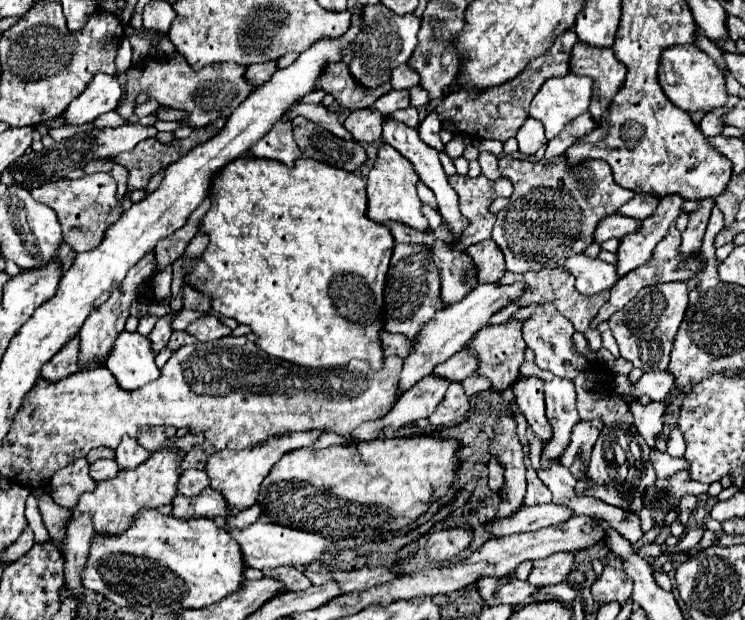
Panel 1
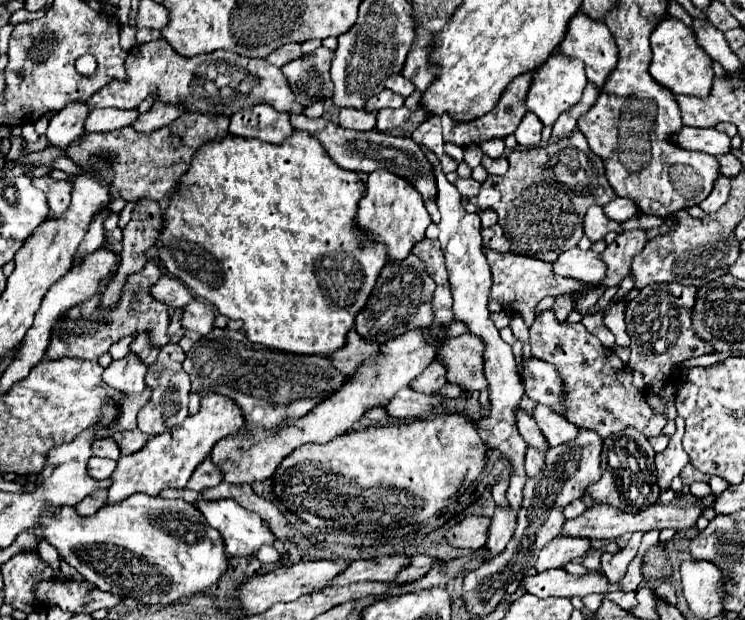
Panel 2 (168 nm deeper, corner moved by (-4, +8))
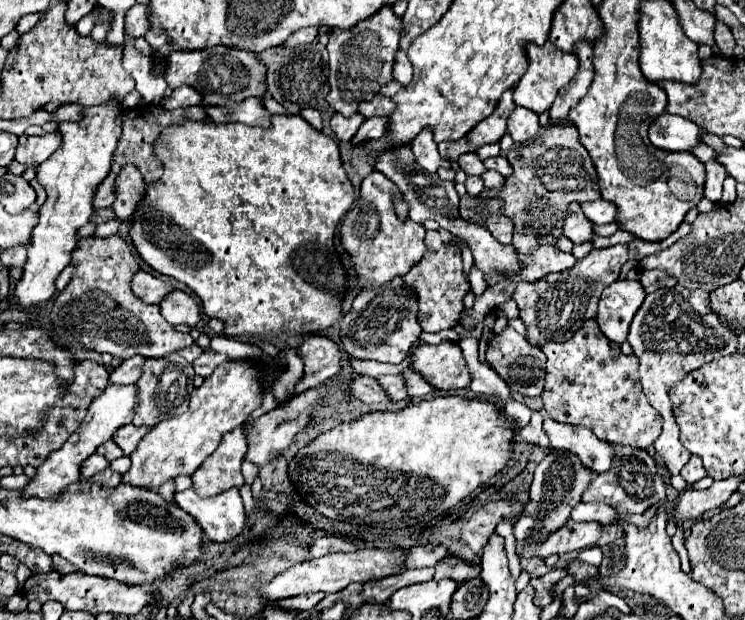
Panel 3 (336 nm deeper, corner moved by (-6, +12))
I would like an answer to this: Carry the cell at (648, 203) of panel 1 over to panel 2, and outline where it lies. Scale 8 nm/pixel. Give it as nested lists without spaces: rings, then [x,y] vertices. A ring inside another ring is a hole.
[[[614,198],[610,204],[602,206],[602,210],[606,212],[606,216],[614,222],[624,222],[628,218],[632,218],[634,214],[638,214],[638,208],[634,202],[630,202],[628,198]]]

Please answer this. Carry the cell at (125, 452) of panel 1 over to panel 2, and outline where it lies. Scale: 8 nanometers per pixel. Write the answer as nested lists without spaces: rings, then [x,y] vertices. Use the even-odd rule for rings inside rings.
[[[124,430],[120,432],[120,452],[122,454],[134,454],[148,442],[148,436],[140,430]]]

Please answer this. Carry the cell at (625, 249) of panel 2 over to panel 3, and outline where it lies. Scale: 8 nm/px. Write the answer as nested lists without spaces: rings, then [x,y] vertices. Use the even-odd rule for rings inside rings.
[[[616,244],[602,250],[592,250],[586,258],[578,260],[576,268],[568,272],[548,274],[538,282],[520,282],[516,286],[514,300],[520,308],[520,318],[528,328],[528,342],[532,346],[542,346],[548,340],[568,340],[568,336],[572,336],[586,318],[596,316],[602,290],[618,280],[620,266],[626,260],[628,244]]]

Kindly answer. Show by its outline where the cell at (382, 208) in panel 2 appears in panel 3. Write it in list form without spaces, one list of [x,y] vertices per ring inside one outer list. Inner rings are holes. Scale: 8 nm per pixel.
[[[374,170],[364,178],[356,204],[340,224],[342,246],[350,252],[350,258],[356,266],[356,276],[360,278],[356,288],[384,284],[398,274],[404,276],[408,268],[416,264],[416,260],[420,260],[420,254],[426,252],[424,224],[414,222],[410,218],[402,220],[396,214],[394,200],[400,198],[402,198],[400,188],[392,180],[388,180],[382,172]]]

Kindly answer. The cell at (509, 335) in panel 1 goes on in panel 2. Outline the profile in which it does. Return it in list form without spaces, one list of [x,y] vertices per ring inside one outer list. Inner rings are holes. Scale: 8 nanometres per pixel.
[[[472,334],[448,338],[440,344],[436,360],[446,364],[446,382],[458,384],[464,392],[478,392],[488,386],[484,378],[484,346]]]

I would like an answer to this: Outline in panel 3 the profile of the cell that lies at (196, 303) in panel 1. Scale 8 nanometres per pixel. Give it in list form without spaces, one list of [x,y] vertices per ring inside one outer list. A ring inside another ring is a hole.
[[[140,270],[132,278],[132,292],[136,292],[136,296],[140,296],[140,300],[144,300],[146,304],[160,304],[172,290],[174,288],[166,280],[150,272]]]

